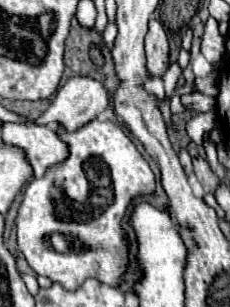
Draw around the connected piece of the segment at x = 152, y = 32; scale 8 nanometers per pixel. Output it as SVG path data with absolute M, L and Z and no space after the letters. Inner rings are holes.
M150 20L150 30L146 34L146 70L148 78L162 78L168 68L170 46L166 32L158 20Z

